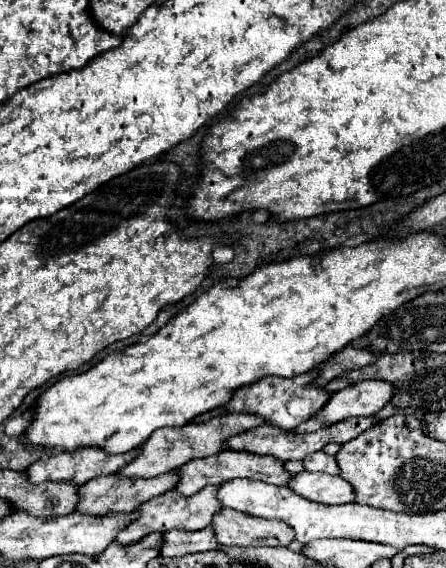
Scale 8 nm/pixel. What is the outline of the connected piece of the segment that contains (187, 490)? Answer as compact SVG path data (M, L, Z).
M221 451L221 453L215 453L215 455L209 455L209 457L203 457L203 459L193 459L185 465L181 465L177 471L177 485L173 487L175 493L183 495L183 497L189 497L193 493L197 493L201 487L205 485L219 485L223 481L229 481L229 479L237 479L237 477L247 477L247 479L259 479L259 481L265 481L265 483L273 483L273 485L287 485L289 481L289 473L283 469L283 463L281 461L275 461L275 457L259 457L259 455L253 455L253 453L243 453L243 451Z

